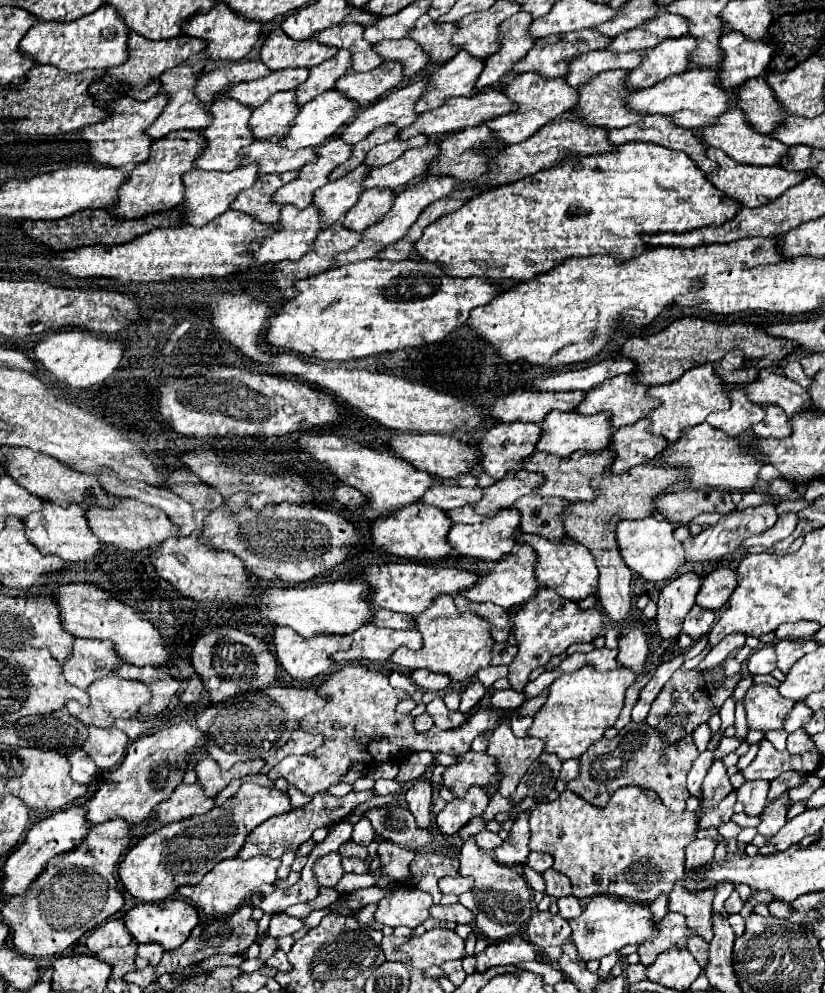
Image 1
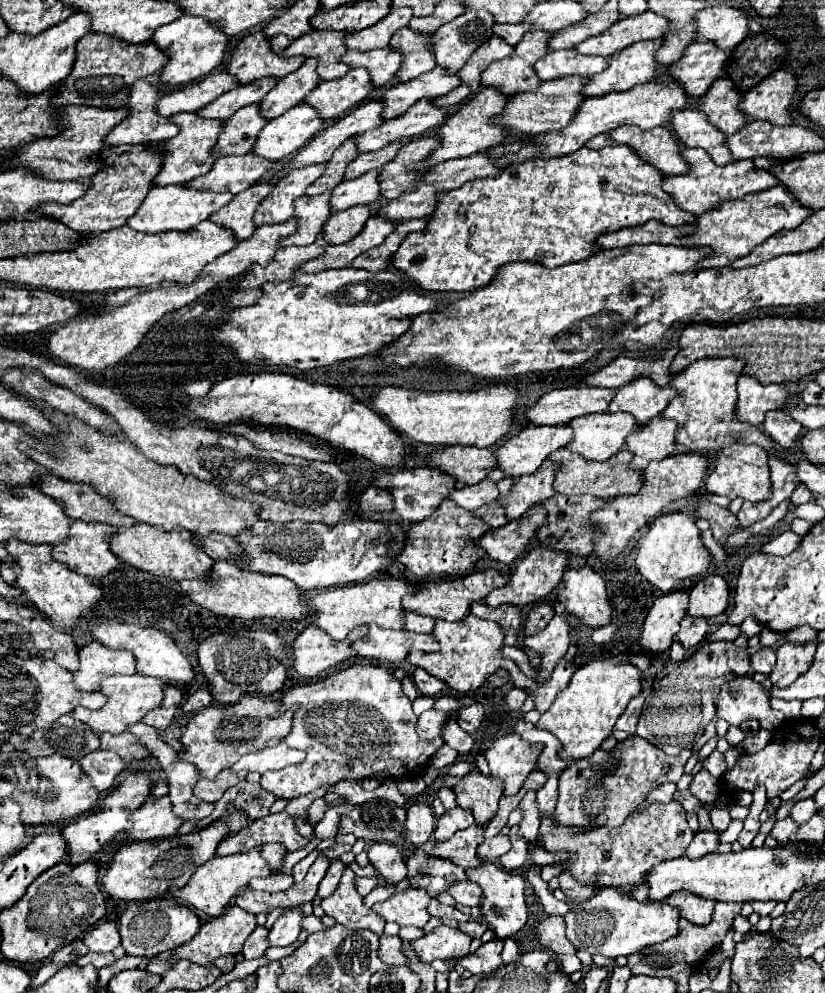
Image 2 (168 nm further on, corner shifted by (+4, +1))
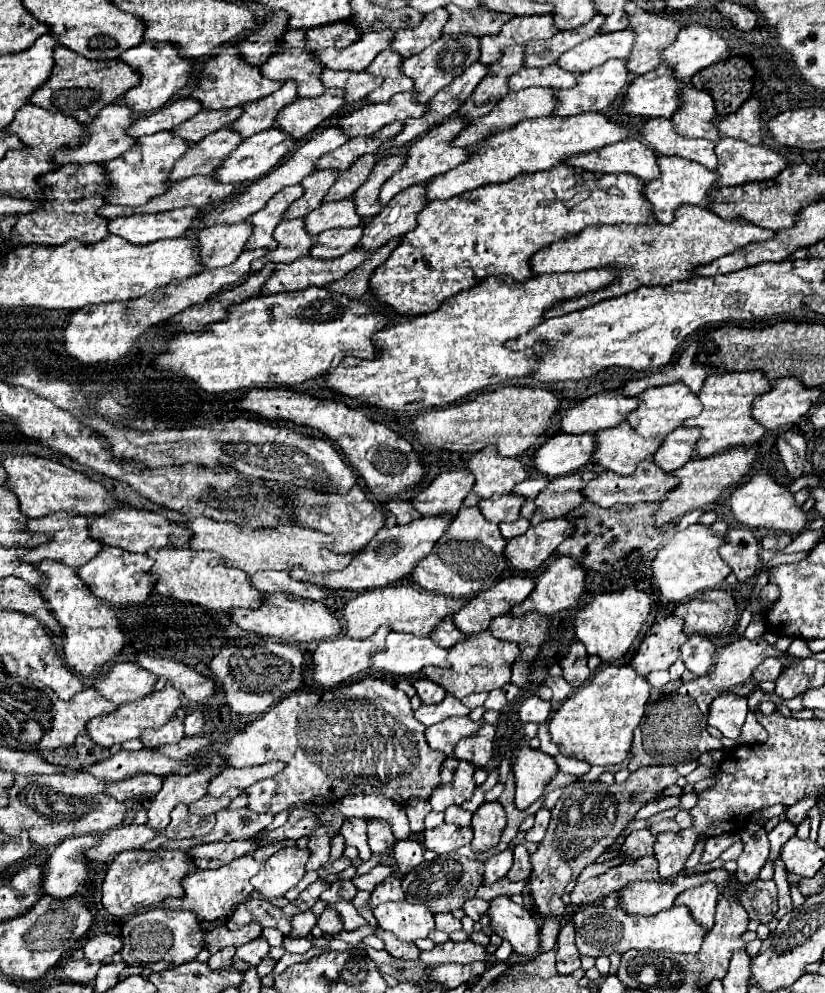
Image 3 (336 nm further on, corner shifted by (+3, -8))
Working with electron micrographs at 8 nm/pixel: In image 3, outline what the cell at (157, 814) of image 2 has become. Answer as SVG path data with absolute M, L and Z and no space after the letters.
M122 825L108 831L100 845L86 851L92 863L110 863L122 851L142 851L142 847L160 833L148 825Z

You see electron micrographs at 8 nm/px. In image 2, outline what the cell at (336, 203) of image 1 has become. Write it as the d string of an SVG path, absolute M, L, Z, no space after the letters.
M329 192L315 196L315 198L299 196L295 200L295 214L293 214L293 218L297 218L297 230L295 234L283 238L279 246L313 244L317 234L323 230L323 222L327 220L327 216L331 216L331 210L327 208L327 198L329 198Z

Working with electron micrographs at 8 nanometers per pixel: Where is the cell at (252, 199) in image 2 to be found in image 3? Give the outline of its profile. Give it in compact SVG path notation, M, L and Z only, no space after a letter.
M220 223L216 227L206 227L198 233L202 263L208 269L230 265L242 251L244 243L252 233L252 223Z

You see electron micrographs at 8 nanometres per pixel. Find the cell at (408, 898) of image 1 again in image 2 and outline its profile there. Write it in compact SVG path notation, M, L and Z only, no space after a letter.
M423 888L403 890L403 896L393 896L381 904L375 904L377 912L385 922L397 922L399 926L423 928L429 920L427 904L431 896Z

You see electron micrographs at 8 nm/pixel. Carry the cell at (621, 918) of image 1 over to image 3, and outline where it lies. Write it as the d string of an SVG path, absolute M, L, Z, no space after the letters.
M588 905L584 907L582 911L578 911L574 917L572 917L572 923L576 927L576 947L582 955L588 955L588 957L610 957L612 953L626 953L628 949L652 949L652 951L672 951L672 953L698 953L700 951L700 945L702 945L702 939L706 935L706 931L690 917L690 911L686 907L670 907L666 911L660 911L652 917L646 917L646 915L628 915L624 909L620 907L604 907L604 905Z

